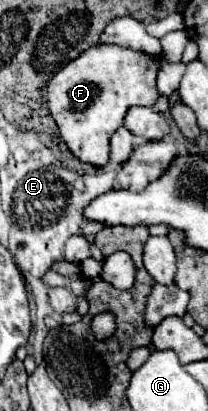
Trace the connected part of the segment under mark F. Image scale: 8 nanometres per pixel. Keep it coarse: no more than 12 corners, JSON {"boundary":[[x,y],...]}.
{"boundary":[[96,44],[48,82],[68,150],[106,166],[158,58]]}

